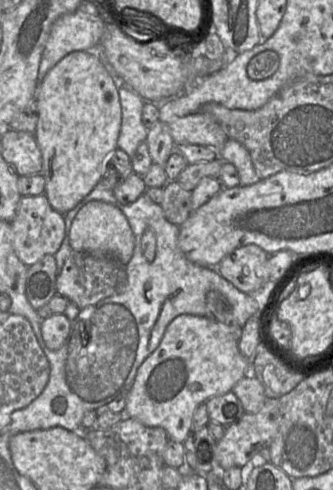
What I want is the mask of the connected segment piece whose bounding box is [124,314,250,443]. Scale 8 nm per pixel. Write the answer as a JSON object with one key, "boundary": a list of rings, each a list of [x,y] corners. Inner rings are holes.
{"boundary":[[[182,314],[169,323],[157,349],[139,367],[124,412],[147,427],[164,429],[169,440],[183,443],[191,431],[196,408],[210,398],[232,392],[233,387],[249,374],[250,363],[241,354],[238,341],[227,327],[208,317]]]}

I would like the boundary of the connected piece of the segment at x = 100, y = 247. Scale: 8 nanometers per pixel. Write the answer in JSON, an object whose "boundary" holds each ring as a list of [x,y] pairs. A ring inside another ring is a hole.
{"boundary":[[[92,200],[83,204],[73,219],[69,243],[75,252],[108,255],[126,265],[133,256],[135,236],[126,216],[113,204]]]}

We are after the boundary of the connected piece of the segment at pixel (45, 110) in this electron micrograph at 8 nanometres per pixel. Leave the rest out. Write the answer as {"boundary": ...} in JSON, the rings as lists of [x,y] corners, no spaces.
{"boundary":[[[87,51],[71,52],[52,67],[39,83],[35,97],[38,121],[34,136],[42,153],[42,176],[51,206],[63,216],[77,207],[104,178],[107,160],[116,150],[121,129],[118,90],[103,64]]]}

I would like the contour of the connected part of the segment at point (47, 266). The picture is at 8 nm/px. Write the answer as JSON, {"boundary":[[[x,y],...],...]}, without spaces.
{"boundary":[[[45,255],[27,269],[26,296],[38,311],[58,294],[56,280],[58,267],[53,255]]]}

